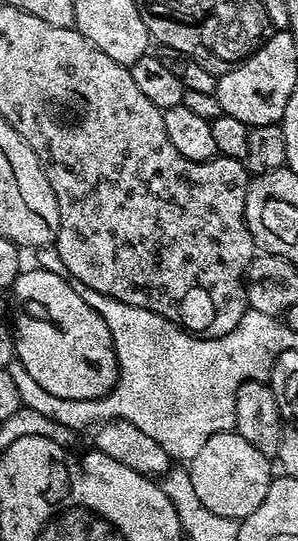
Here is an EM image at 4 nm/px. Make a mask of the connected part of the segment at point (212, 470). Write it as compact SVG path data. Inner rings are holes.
M236 430L214 434L204 442L203 449L188 462L187 472L200 502L212 514L241 521L264 502L274 477L271 459L261 454Z

